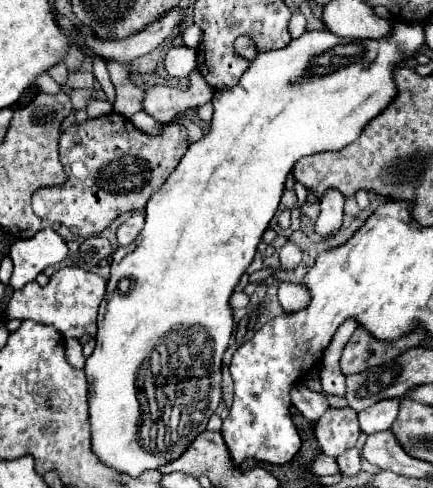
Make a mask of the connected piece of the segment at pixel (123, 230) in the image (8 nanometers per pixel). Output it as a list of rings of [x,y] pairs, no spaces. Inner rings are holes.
[[[133,214],[131,218],[127,218],[117,230],[117,244],[129,246],[141,234],[143,226],[145,226],[145,214]]]

